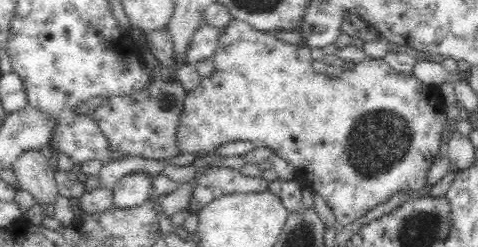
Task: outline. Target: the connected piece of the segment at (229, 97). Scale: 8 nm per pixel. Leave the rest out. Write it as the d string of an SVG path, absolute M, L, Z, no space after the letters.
M232 19L230 24L221 30L217 50L211 58L214 62L213 72L202 77L197 88L188 92L183 100L183 108L176 126L175 148L176 154L207 154L213 153L229 142L237 142L237 140L251 140L255 147L267 146L273 149L277 156L293 164L297 175L314 190L315 194L323 198L325 204L333 212L336 226L339 228L351 224L353 220L357 220L379 202L385 202L398 190L419 191L427 186L425 172L434 156L439 152L439 138L448 117L439 86L425 85L415 76L399 74L382 58L371 59L366 56L361 64L353 65L339 77L330 78L325 73L318 74L313 69L314 60L311 58L310 51L303 46L276 39L270 33L256 30L243 20Z

